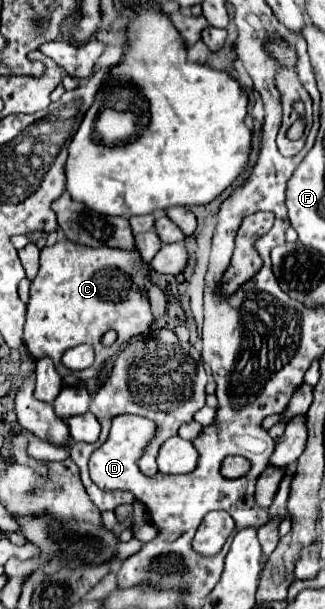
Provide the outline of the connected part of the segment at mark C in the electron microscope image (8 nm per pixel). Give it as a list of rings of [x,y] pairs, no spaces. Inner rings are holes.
[[[59,241],[51,247],[41,249],[41,267],[37,277],[31,281],[29,303],[27,303],[27,321],[25,321],[25,345],[35,359],[51,357],[59,375],[75,375],[81,381],[95,377],[101,369],[103,361],[115,355],[121,349],[121,343],[127,343],[131,337],[141,335],[149,329],[153,315],[149,311],[149,299],[145,297],[145,277],[139,267],[139,253],[125,253],[123,249],[85,249],[81,245],[73,245],[71,241]],[[115,330],[117,341],[111,347],[101,343],[101,337],[107,331]],[[73,345],[91,345],[95,349],[95,363],[85,371],[71,371],[61,365],[63,353]]]

